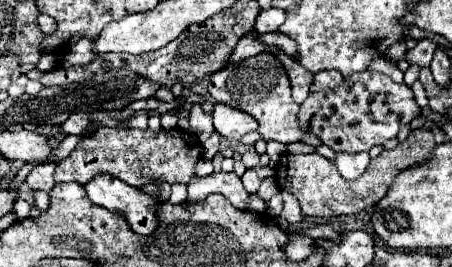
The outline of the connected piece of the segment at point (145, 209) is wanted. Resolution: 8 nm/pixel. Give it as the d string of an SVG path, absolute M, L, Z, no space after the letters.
M110 174L96 176L84 188L94 204L122 214L134 232L148 236L158 228L158 204L164 202L162 198L152 198Z

